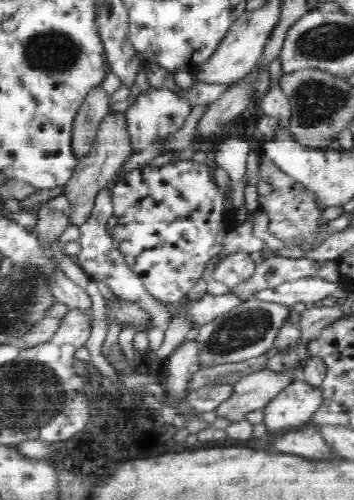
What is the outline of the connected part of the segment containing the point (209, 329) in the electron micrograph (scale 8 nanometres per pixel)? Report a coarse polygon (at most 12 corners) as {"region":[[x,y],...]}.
{"region":[[256,297],[202,325],[203,369],[273,349],[289,308]]}

